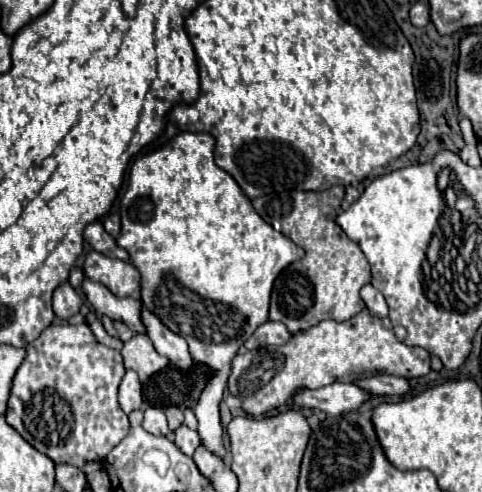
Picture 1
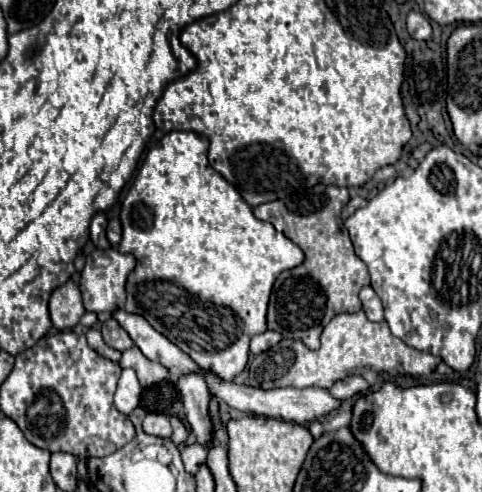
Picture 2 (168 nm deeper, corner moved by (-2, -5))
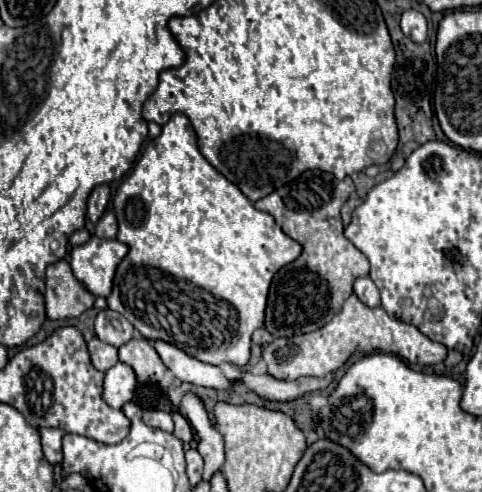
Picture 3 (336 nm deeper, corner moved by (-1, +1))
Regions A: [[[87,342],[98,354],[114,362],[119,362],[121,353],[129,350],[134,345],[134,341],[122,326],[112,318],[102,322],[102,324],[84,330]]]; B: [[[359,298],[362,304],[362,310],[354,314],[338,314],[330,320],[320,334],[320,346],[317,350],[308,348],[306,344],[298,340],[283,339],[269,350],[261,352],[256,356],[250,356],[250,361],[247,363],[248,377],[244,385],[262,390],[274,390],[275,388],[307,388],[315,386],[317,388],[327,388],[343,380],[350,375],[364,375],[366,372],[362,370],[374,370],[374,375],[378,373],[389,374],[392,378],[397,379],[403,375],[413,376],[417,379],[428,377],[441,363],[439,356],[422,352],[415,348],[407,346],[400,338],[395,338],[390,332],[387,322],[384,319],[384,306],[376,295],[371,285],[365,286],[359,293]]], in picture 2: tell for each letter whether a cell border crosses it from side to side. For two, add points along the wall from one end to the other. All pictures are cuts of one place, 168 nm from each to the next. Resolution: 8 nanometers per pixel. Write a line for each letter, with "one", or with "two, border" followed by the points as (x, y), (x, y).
A: two, border (98, 326), (101, 337), (120, 353)
B: two, border (362, 309), (365, 315), (372, 321), (384, 321)

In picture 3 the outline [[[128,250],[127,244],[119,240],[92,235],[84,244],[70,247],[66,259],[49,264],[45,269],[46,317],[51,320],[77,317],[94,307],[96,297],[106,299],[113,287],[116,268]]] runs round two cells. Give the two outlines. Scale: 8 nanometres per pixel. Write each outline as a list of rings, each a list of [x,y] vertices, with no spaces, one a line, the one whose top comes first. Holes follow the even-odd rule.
[[[92,235],[87,242],[70,247],[68,262],[77,280],[96,297],[107,298],[116,268],[129,247],[116,239]]]
[[[67,258],[49,264],[45,274],[46,317],[51,320],[69,319],[94,307],[96,296],[73,275]]]

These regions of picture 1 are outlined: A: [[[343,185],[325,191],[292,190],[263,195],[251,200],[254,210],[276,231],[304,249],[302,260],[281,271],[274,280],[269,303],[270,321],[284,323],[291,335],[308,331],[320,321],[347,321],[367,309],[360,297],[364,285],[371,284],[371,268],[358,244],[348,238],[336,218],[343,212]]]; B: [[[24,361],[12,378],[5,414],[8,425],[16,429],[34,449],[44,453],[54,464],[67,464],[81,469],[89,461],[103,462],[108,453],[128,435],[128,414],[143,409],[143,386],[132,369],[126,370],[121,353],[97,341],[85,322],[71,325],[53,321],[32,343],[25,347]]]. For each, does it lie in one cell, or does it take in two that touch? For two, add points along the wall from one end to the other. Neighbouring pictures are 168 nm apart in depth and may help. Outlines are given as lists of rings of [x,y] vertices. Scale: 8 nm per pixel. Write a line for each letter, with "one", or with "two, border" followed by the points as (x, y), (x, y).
A: one
B: two, border (127, 370), (121, 377), (117, 389), (117, 401), (127, 414)

